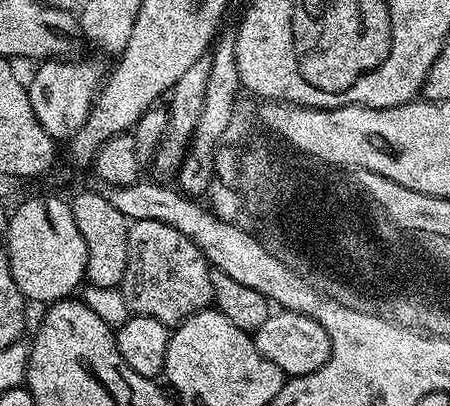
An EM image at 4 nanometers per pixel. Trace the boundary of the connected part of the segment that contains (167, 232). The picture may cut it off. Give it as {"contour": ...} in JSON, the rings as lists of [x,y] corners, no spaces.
{"contour":[[[132,220],[127,225],[129,238],[129,258],[125,266],[125,278],[121,291],[131,313],[145,318],[157,318],[157,322],[168,326],[178,326],[195,312],[210,309],[213,304],[212,267],[207,263],[203,252],[181,230],[165,226],[156,220]]]}

